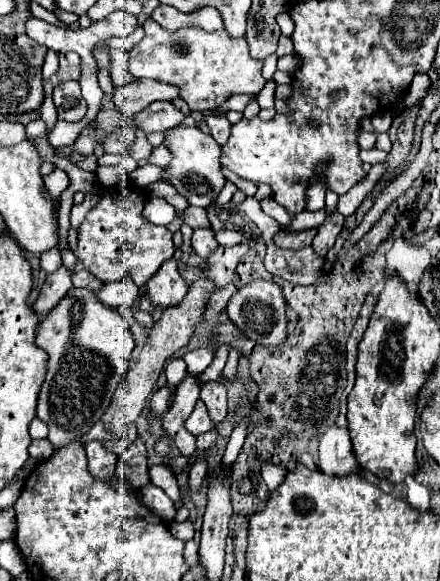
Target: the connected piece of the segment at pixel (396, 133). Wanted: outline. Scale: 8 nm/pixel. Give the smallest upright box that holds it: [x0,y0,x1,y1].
[386,105,420,175]

